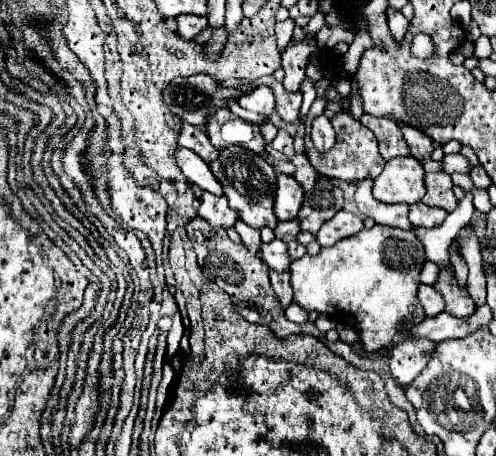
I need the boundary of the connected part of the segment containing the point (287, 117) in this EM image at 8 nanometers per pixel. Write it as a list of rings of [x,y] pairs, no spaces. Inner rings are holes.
[[[263,76],[255,81],[240,80],[240,82],[250,87],[268,84],[274,90],[274,96],[276,96],[276,108],[274,110],[280,114],[280,118],[284,122],[298,120],[298,110],[300,110],[300,104],[302,104],[302,92],[294,92],[294,94],[286,92],[284,86],[274,80],[274,76]]]

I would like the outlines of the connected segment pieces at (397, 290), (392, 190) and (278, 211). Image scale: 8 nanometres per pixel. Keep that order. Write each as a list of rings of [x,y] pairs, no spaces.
[[[376,224],[374,228],[364,228],[358,236],[350,236],[350,240],[338,240],[338,244],[330,248],[322,248],[316,256],[304,256],[290,264],[292,274],[292,288],[294,288],[294,302],[304,310],[324,312],[336,320],[342,320],[354,326],[364,342],[366,352],[376,352],[386,348],[396,336],[396,326],[402,320],[420,322],[424,318],[424,310],[416,300],[416,290],[420,284],[420,268],[426,260],[422,244],[416,240],[412,232],[390,228]]]
[[[396,156],[396,158],[388,160],[382,174],[378,178],[374,178],[374,196],[380,202],[386,202],[386,204],[400,204],[400,202],[414,204],[426,194],[424,176],[426,176],[424,166],[416,158],[412,158],[412,156],[406,156],[406,158]]]
[[[280,174],[274,198],[274,214],[278,216],[278,220],[294,220],[302,206],[302,196],[304,190],[292,176]]]

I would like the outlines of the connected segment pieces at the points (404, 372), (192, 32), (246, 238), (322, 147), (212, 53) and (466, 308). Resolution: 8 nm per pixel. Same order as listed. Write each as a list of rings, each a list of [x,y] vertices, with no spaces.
[[[402,340],[394,348],[388,350],[390,372],[398,386],[408,386],[428,364],[430,352],[434,350],[434,342],[430,340]]]
[[[178,16],[176,18],[178,22],[178,36],[180,38],[186,38],[186,40],[192,40],[196,34],[202,32],[202,28],[208,26],[208,20],[206,16]]]
[[[238,220],[238,224],[234,224],[234,230],[240,234],[242,242],[250,248],[250,250],[258,250],[260,244],[260,232],[256,228],[250,228],[248,224],[244,224],[242,220]]]
[[[324,115],[318,116],[314,119],[310,136],[312,136],[314,148],[316,148],[318,152],[326,152],[326,150],[330,150],[336,141],[336,135],[332,124]]]
[[[208,28],[208,30],[210,30],[210,38],[202,42],[202,54],[208,60],[216,60],[226,46],[226,30],[224,28]]]
[[[452,266],[440,268],[438,280],[434,282],[434,288],[438,288],[438,292],[442,292],[444,298],[444,312],[456,316],[456,318],[470,318],[476,312],[476,304],[470,298],[466,286],[458,284],[456,272]]]

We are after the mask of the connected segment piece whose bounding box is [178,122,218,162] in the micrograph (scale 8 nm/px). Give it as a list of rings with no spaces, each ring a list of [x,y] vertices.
[[[182,122],[182,128],[178,132],[178,144],[182,148],[190,148],[192,152],[196,152],[206,162],[212,162],[218,156],[218,150],[210,144],[206,132],[202,128],[186,124],[186,122]]]

